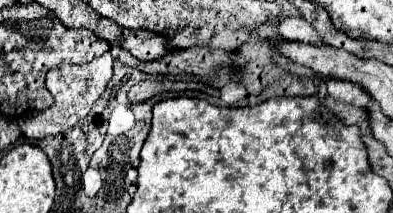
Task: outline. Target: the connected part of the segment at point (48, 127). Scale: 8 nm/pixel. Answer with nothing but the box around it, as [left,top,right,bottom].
[19,52,113,138]

